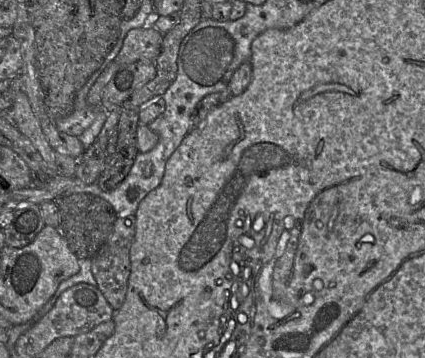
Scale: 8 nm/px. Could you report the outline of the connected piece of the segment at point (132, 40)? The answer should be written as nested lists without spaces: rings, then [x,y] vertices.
[[[155,27],[131,29],[128,31],[122,49],[114,61],[122,64],[138,61],[154,63],[161,53],[162,42],[163,34]]]

